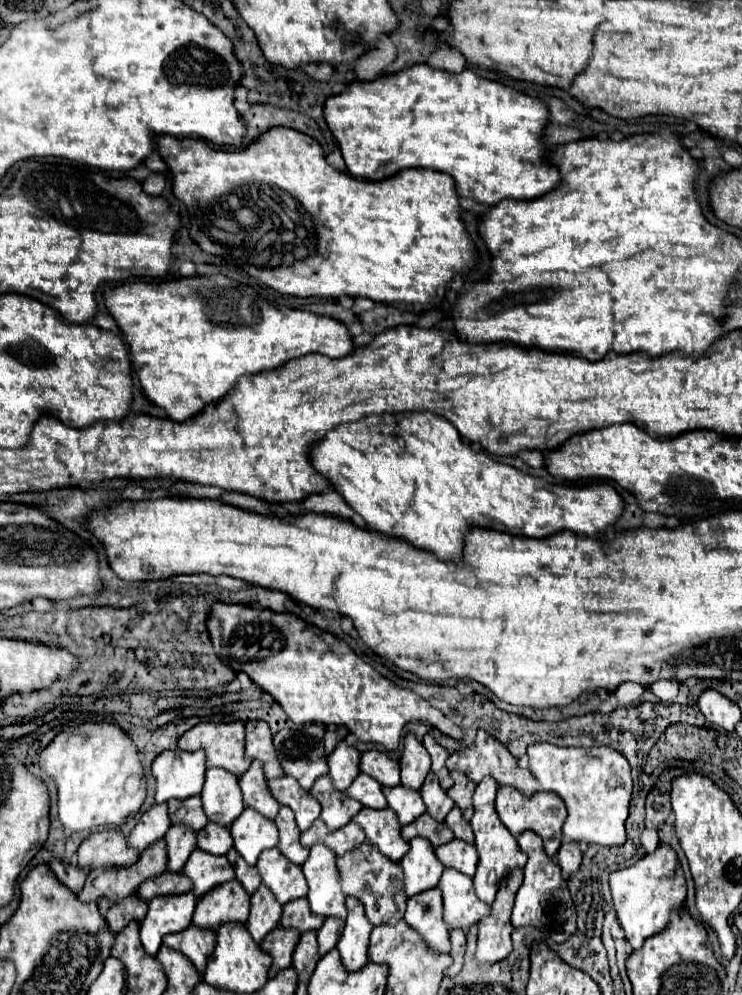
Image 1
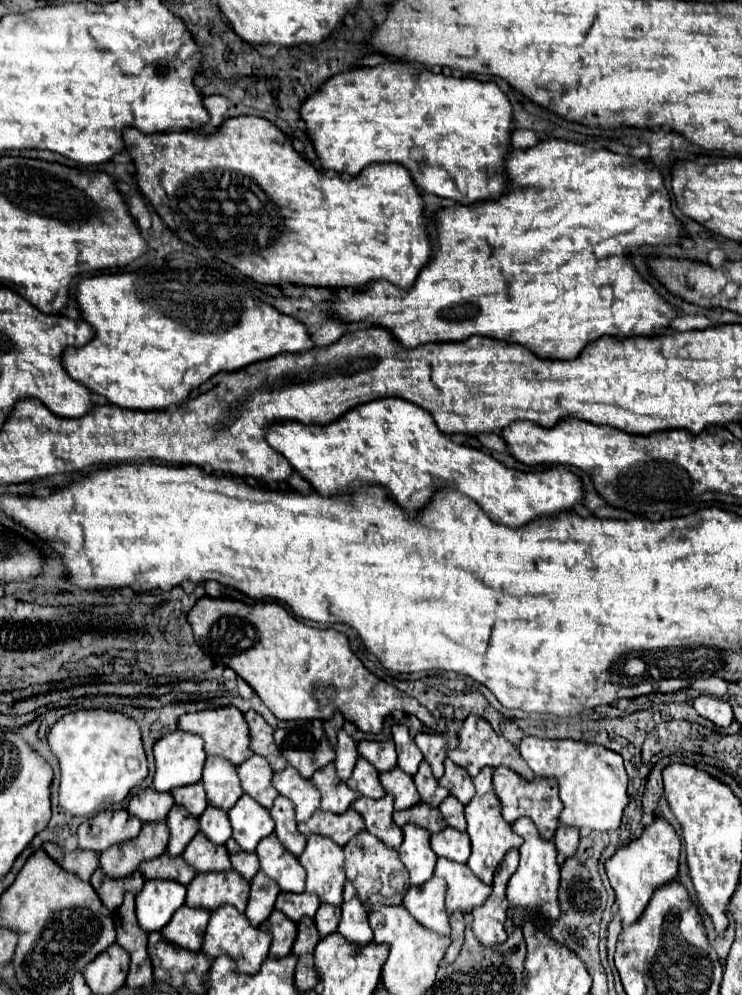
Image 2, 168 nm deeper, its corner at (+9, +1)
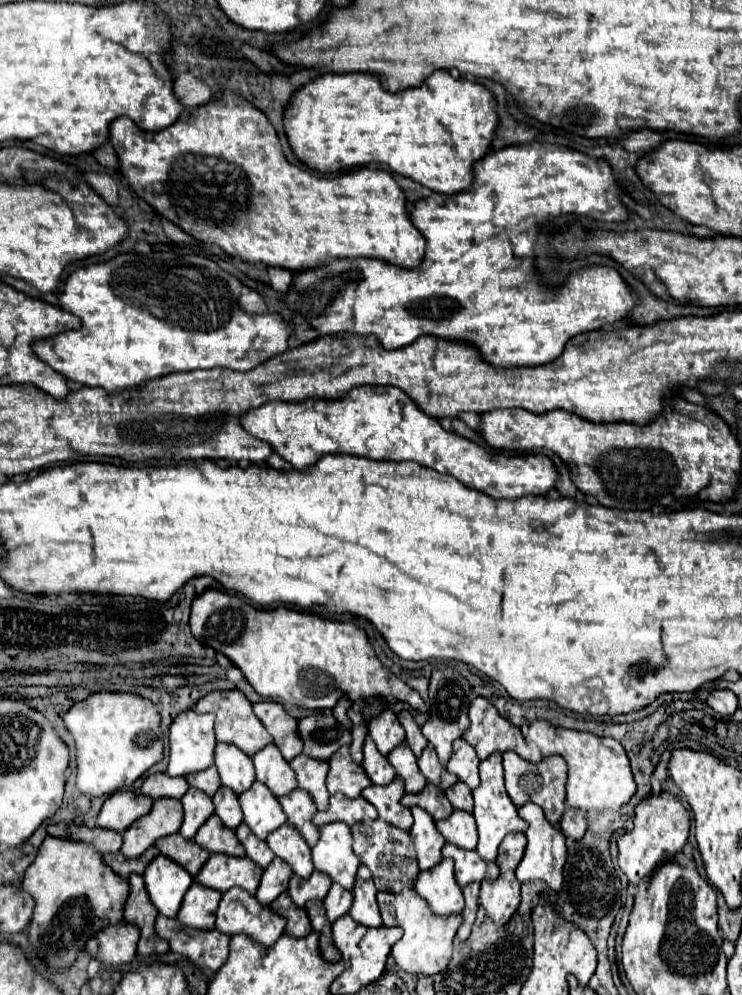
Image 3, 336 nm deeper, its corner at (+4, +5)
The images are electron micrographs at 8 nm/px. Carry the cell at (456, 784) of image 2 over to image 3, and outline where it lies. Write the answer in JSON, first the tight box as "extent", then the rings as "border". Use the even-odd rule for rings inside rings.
{"extent":[446,738,480,788],"border":[[[458,738],[454,742],[454,752],[452,752],[446,768],[452,774],[456,774],[462,782],[466,782],[470,788],[476,788],[480,782],[478,764],[480,764],[480,758],[478,758],[476,750],[464,738]]]}

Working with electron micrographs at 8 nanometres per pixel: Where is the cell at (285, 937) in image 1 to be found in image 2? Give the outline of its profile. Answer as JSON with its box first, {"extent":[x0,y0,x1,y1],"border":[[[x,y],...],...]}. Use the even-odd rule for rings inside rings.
{"extent":[261,910,297,958],"border":[[[273,910],[273,914],[263,922],[261,930],[269,932],[273,936],[271,942],[271,958],[285,958],[291,952],[291,946],[295,942],[295,934],[297,934],[297,926],[295,922],[289,922],[289,918],[285,918],[281,912]]]}

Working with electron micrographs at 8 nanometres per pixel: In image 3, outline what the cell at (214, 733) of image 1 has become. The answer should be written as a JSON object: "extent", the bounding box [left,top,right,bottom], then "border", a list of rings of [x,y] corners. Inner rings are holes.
{"extent":[194,690,272,756],"border":[[[214,690],[214,692],[206,694],[204,698],[200,698],[198,704],[194,706],[194,710],[198,710],[200,714],[214,712],[216,714],[216,740],[236,744],[248,756],[256,754],[262,746],[272,742],[272,736],[268,734],[264,724],[256,718],[254,710],[252,710],[252,702],[240,690]]]}

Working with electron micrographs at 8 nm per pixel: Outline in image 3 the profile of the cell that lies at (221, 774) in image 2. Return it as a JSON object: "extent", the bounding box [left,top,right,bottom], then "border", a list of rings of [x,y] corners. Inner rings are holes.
{"extent":[216,744,256,794],"border":[[[216,744],[216,768],[222,778],[222,784],[232,788],[236,794],[242,794],[256,780],[254,764],[248,754],[242,754],[238,746]]]}

